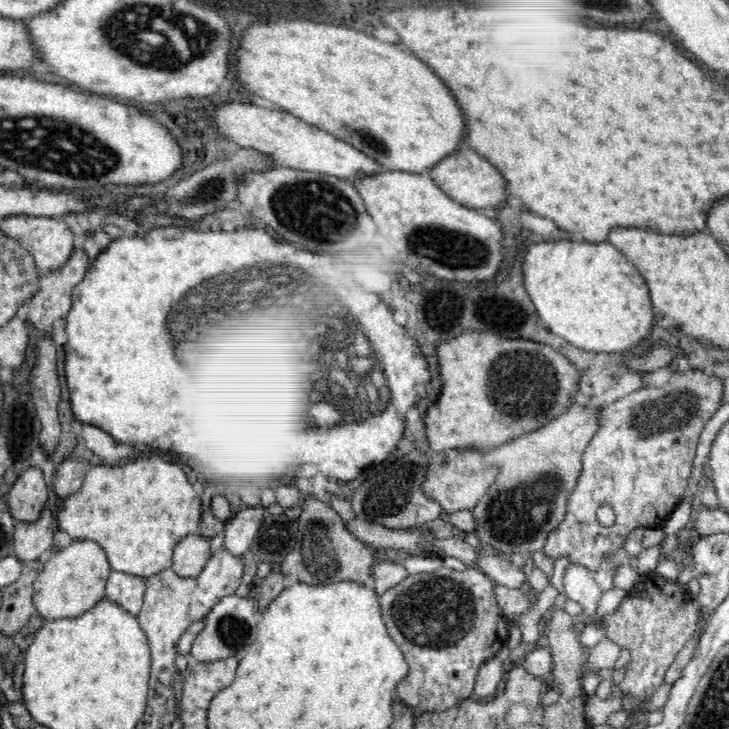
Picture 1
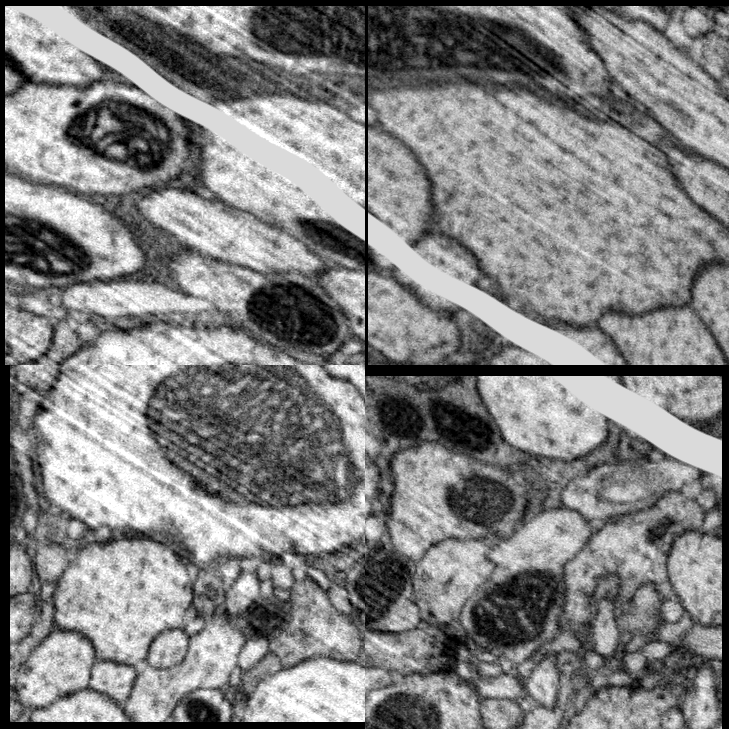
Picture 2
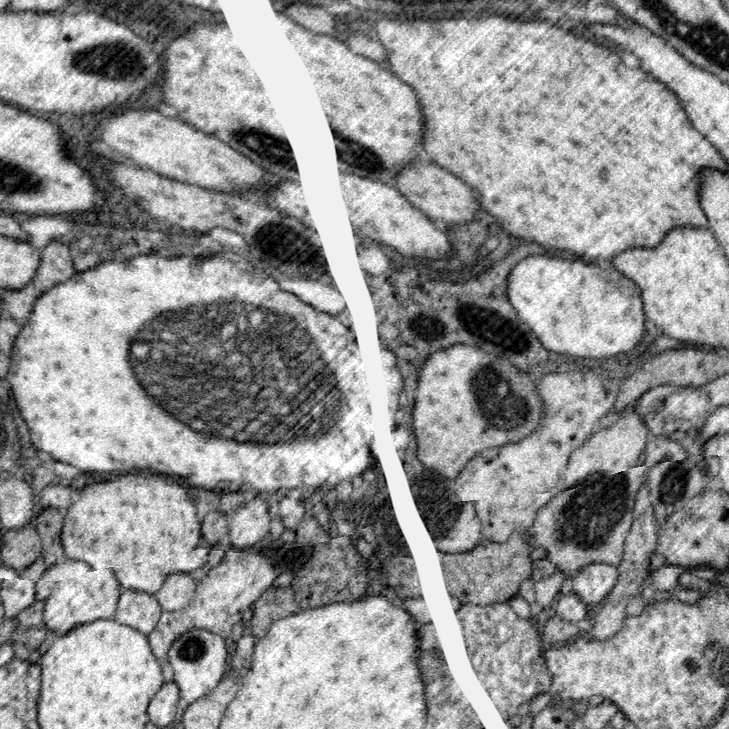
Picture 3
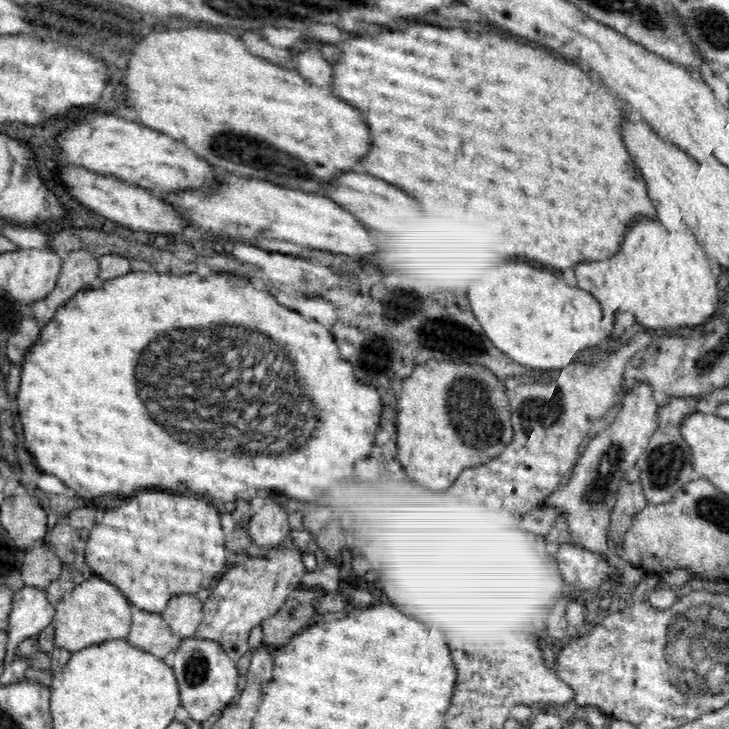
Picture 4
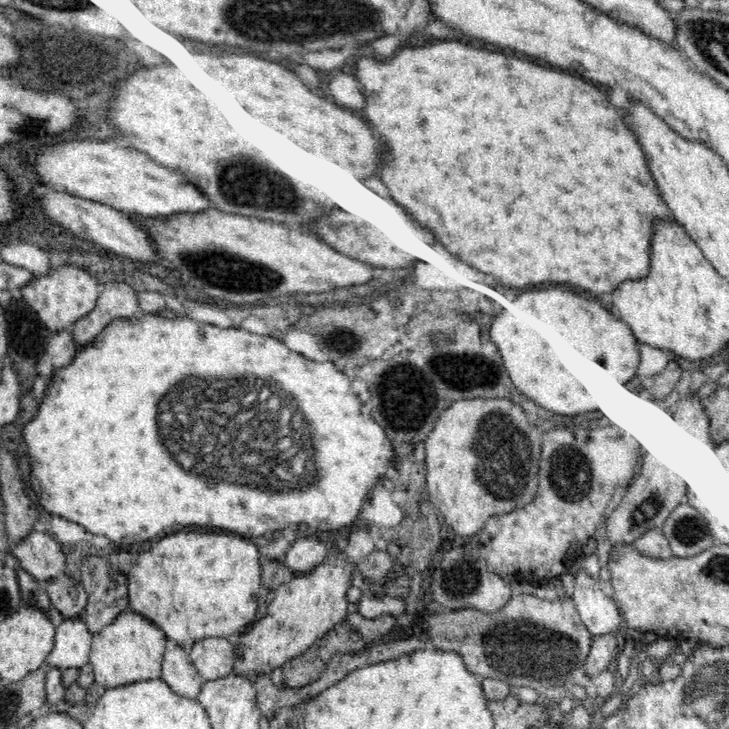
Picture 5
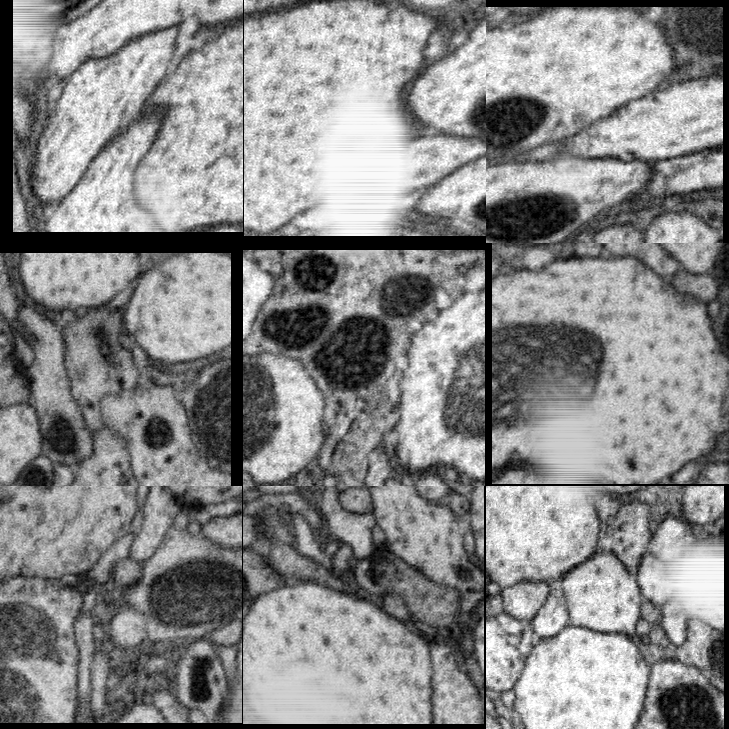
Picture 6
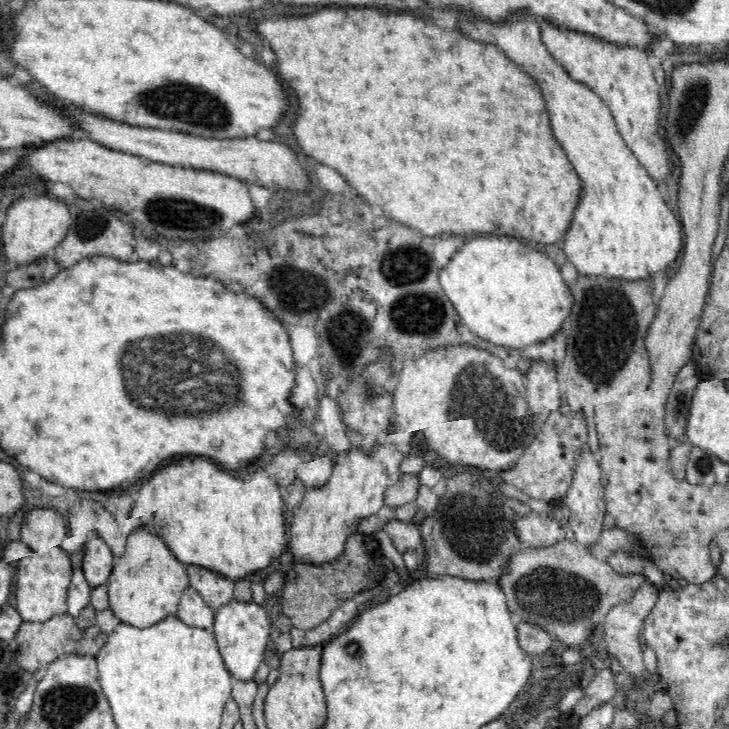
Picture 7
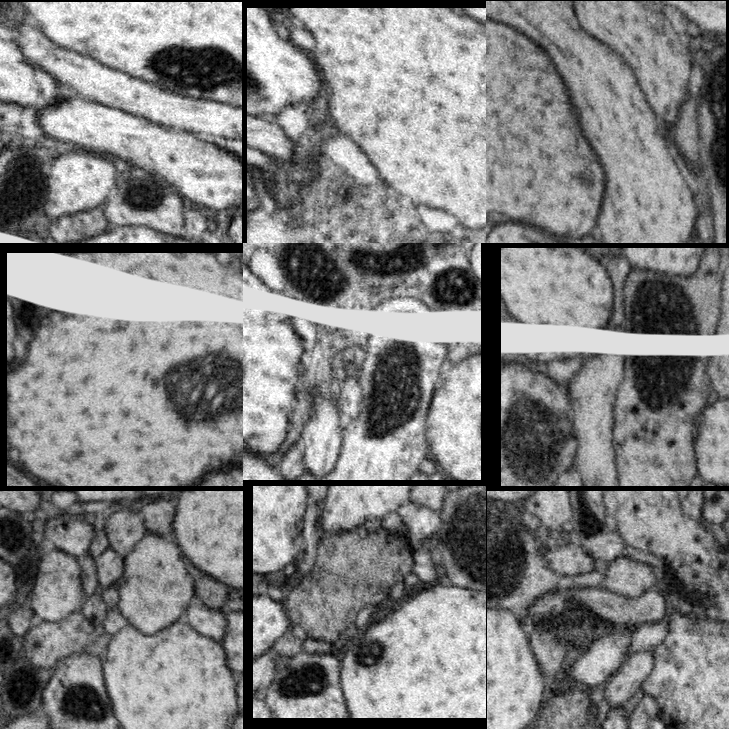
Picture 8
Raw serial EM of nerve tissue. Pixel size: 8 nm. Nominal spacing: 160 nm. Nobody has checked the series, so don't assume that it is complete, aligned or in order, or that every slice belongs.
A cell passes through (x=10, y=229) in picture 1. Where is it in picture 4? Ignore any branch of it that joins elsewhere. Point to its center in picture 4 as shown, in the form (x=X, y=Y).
(x=29, y=274)

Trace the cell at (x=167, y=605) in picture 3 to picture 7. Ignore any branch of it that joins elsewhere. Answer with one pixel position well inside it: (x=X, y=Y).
(x=218, y=590)

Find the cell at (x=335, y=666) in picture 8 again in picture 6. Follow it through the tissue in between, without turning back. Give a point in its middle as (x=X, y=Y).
(x=456, y=718)

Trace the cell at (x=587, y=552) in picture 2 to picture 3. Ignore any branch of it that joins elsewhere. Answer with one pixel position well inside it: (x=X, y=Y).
(x=725, y=421)

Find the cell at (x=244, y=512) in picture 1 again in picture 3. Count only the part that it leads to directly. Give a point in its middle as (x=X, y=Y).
(x=249, y=524)

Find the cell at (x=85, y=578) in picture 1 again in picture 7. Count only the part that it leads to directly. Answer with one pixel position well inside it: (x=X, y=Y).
(x=144, y=586)

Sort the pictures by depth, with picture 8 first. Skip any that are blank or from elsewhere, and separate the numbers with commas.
8, 7, 6, 5, 4, 3, 2, 1

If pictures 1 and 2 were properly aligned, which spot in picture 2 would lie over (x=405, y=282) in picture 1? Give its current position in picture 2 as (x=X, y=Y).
(x=372, y=395)

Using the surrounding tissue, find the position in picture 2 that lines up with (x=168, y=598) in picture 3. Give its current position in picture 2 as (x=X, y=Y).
(x=161, y=659)

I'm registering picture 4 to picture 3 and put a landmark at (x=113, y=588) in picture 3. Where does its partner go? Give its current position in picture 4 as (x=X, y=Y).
(x=110, y=614)

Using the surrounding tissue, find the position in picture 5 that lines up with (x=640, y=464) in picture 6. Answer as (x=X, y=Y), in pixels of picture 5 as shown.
(x=112, y=519)

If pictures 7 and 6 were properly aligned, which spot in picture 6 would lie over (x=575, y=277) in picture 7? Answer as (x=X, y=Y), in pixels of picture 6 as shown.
(x=128, y=284)

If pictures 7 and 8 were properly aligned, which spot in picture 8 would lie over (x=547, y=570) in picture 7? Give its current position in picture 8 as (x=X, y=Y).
(x=546, y=600)

